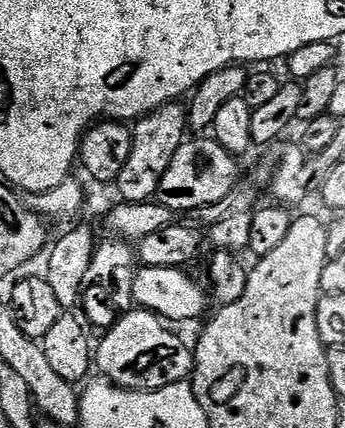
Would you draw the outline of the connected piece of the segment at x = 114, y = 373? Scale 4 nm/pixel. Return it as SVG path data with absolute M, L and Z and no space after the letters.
M135 307L123 312L105 330L102 342L96 345L96 369L119 389L159 389L187 380L194 371L194 351L185 345L163 318L149 309Z

